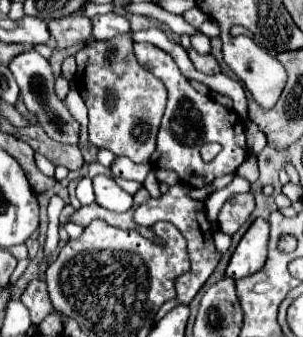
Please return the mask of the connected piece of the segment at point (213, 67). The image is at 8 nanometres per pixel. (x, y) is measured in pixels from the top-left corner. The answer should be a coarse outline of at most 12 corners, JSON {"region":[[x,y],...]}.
{"region":[[188,52],[194,66],[204,74],[218,74],[220,64],[214,56]]}

